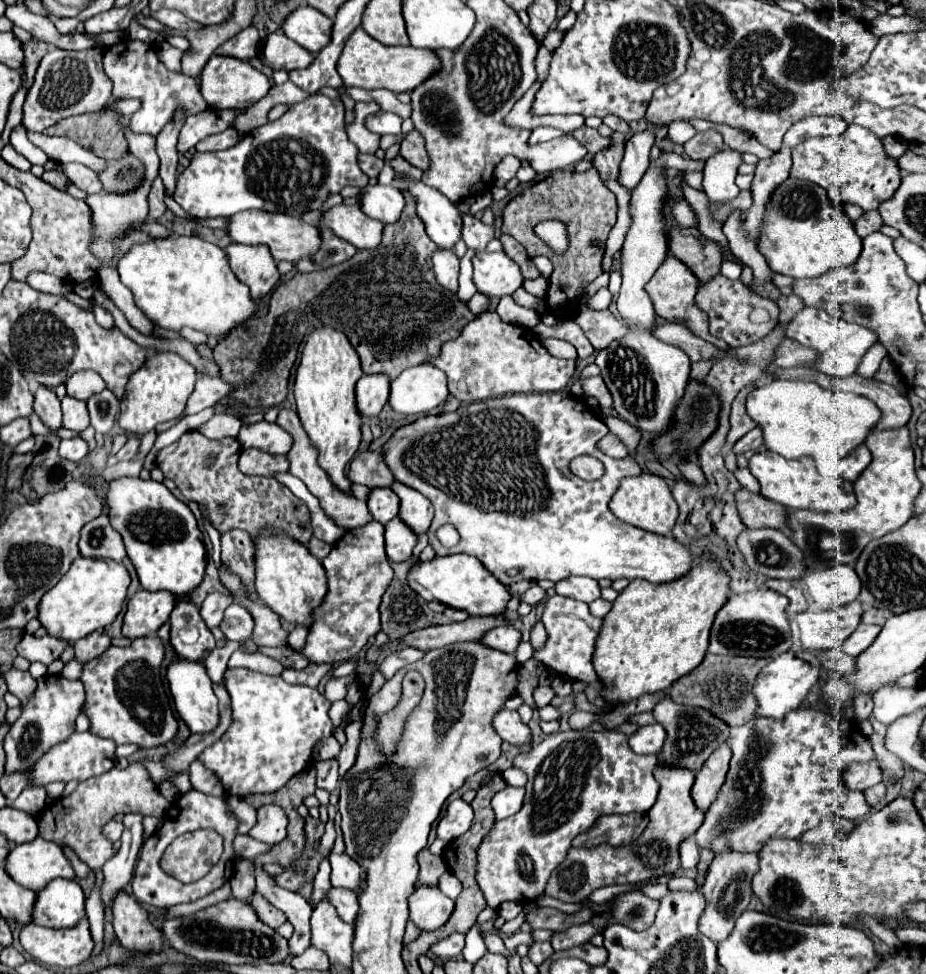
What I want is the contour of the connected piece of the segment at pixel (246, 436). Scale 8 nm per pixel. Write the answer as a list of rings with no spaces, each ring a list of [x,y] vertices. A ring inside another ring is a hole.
[[[268,421],[252,425],[244,423],[238,433],[238,441],[242,447],[256,447],[270,455],[286,455],[292,447],[290,433],[286,433],[278,423]]]

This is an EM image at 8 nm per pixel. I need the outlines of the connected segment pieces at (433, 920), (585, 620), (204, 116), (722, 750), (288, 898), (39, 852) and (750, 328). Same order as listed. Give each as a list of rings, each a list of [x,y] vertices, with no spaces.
[[[418,885],[410,901],[410,919],[422,931],[436,931],[450,919],[456,903],[436,887]]]
[[[552,595],[546,599],[542,623],[550,639],[542,649],[542,655],[534,655],[534,659],[542,661],[548,669],[572,681],[596,681],[596,675],[592,669],[592,651],[594,651],[594,641],[598,637],[602,619],[592,617],[588,611],[588,605],[582,601],[566,599],[562,595]]]
[[[206,109],[202,113],[190,115],[180,131],[178,137],[178,153],[184,155],[188,149],[192,149],[198,141],[222,133],[226,129],[230,129],[236,121],[236,117],[240,117],[244,113],[244,109]]]
[[[722,743],[704,763],[700,773],[696,775],[696,783],[692,787],[692,799],[702,811],[708,811],[708,805],[712,799],[716,799],[716,793],[720,791],[720,785],[724,783],[728,763],[730,763],[730,747],[728,743]]]
[[[256,867],[256,891],[262,893],[274,907],[282,909],[286,919],[294,925],[294,935],[288,941],[292,955],[304,953],[304,949],[310,947],[312,905],[302,895],[274,885],[270,875],[266,875],[260,867]]]
[[[40,835],[28,843],[16,845],[4,859],[4,869],[18,885],[32,891],[40,891],[56,877],[74,879],[74,871],[60,845]]]
[[[720,273],[698,287],[696,305],[708,315],[710,333],[724,339],[732,349],[764,339],[778,325],[778,305],[772,299],[758,295],[742,281],[730,281]]]

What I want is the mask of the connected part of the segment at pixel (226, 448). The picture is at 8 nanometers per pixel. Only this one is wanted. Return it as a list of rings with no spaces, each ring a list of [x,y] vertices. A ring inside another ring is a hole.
[[[188,431],[178,441],[156,453],[156,467],[162,469],[164,477],[178,485],[186,501],[206,509],[206,519],[216,531],[226,533],[232,529],[244,529],[254,539],[262,529],[266,529],[272,533],[284,533],[306,545],[312,537],[308,507],[298,499],[296,513],[296,497],[288,487],[272,477],[252,477],[240,473],[238,453],[240,445],[236,439],[208,439],[198,431]],[[208,457],[214,459],[210,465]]]

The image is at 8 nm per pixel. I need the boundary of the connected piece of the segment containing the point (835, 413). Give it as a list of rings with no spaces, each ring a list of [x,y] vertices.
[[[774,379],[752,389],[746,397],[746,411],[756,425],[760,423],[766,449],[786,459],[818,455],[822,449],[830,447],[834,447],[834,459],[842,459],[856,445],[864,443],[866,435],[880,417],[880,411],[872,405],[872,401],[864,397],[822,389],[814,381],[786,379]]]

